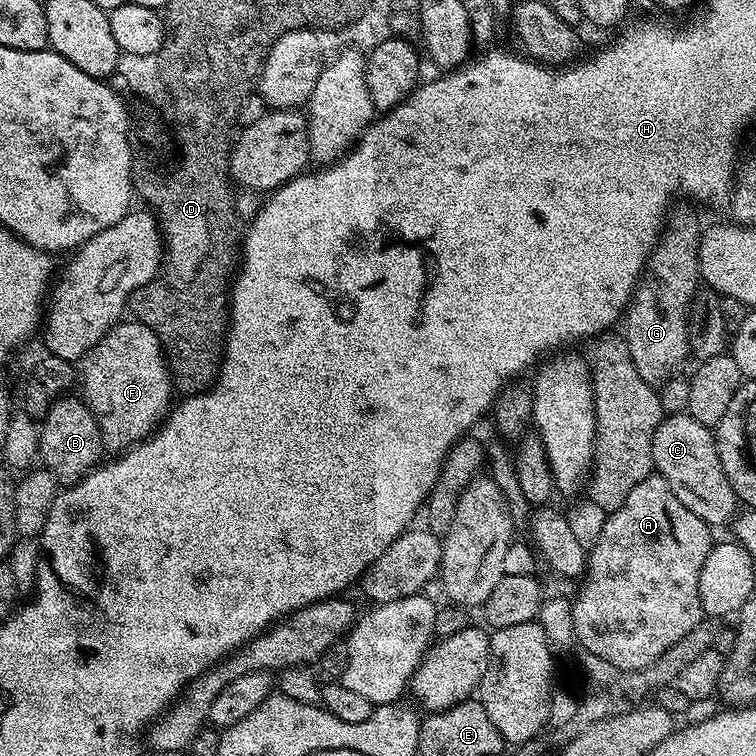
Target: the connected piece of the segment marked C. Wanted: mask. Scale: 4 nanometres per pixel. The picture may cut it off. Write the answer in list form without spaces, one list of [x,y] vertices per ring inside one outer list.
[[[687,411],[665,415],[656,427],[652,467],[655,475],[666,478],[666,486],[678,494],[678,502],[709,526],[724,524],[737,515],[736,491],[730,486],[730,478],[726,478],[726,470],[722,470],[713,429],[689,416]]]

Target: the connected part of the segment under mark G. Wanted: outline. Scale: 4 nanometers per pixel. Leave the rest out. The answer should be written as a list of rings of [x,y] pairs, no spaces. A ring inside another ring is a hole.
[[[677,207],[667,217],[666,227],[661,231],[656,247],[648,255],[647,265],[640,277],[640,282],[632,293],[632,299],[623,317],[622,335],[630,350],[630,358],[634,358],[634,367],[642,374],[642,382],[653,386],[663,386],[667,380],[673,379],[684,359],[689,359],[688,334],[690,331],[688,307],[696,296],[696,287],[701,287],[700,267],[698,266],[698,246],[702,224],[696,221],[696,216],[688,208]]]

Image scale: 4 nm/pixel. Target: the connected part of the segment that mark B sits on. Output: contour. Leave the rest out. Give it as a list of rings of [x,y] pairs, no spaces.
[[[65,394],[53,400],[42,417],[42,427],[39,429],[39,459],[43,467],[53,472],[60,482],[75,482],[82,479],[102,460],[98,422],[92,417],[87,403],[79,395],[72,395]]]

